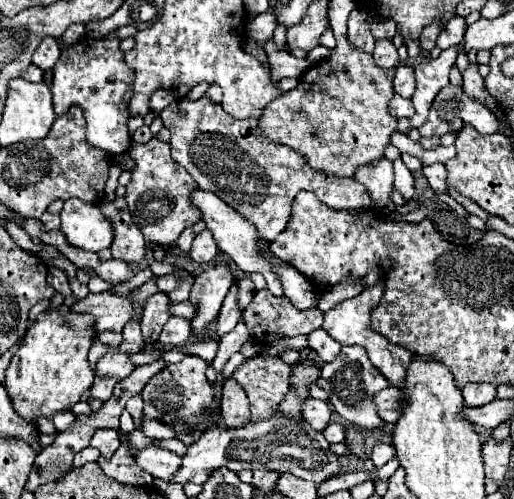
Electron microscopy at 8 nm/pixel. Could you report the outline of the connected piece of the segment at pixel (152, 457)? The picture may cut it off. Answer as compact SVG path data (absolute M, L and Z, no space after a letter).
M147 446L135 454L135 462L155 478L169 480L181 464L181 458L159 446Z

